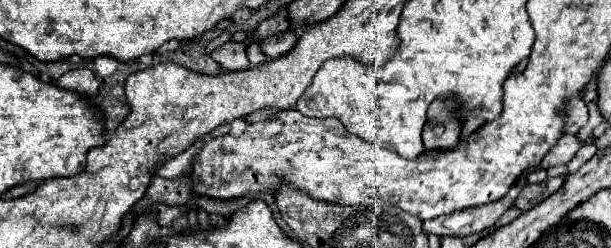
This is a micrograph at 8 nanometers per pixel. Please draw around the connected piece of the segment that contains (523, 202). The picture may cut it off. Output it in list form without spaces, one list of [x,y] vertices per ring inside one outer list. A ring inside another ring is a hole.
[[[548,177],[544,183],[538,183],[538,185],[524,185],[522,187],[522,193],[516,197],[514,205],[516,209],[520,209],[522,213],[524,211],[530,211],[532,207],[540,205],[546,197],[550,197],[552,193],[556,193],[556,189],[560,189],[564,177]]]

